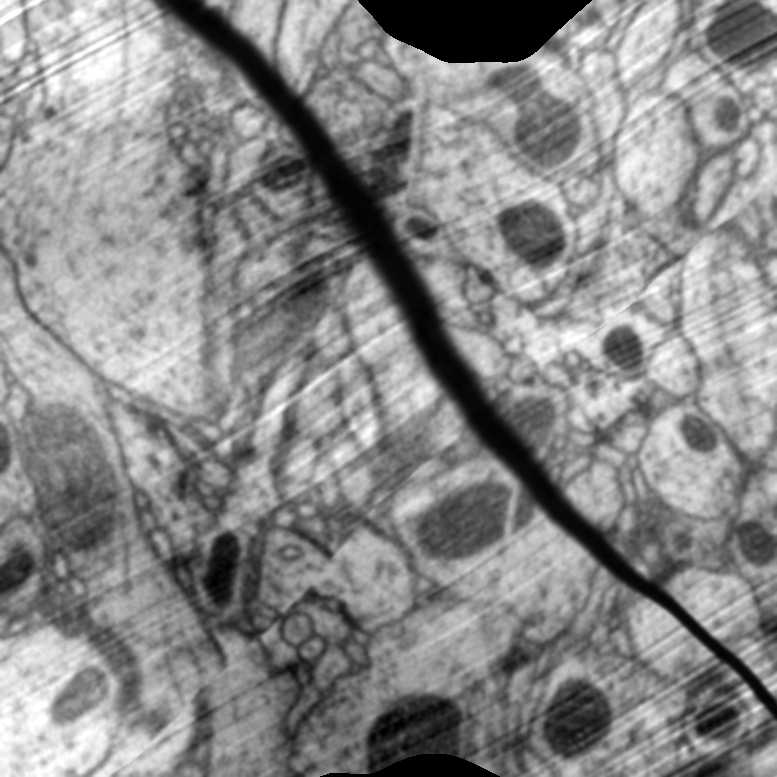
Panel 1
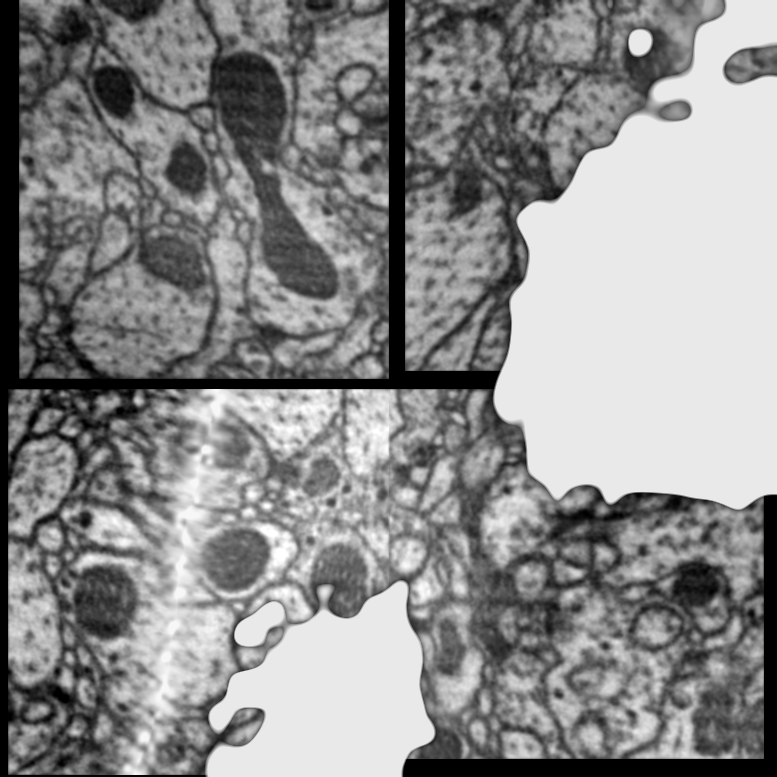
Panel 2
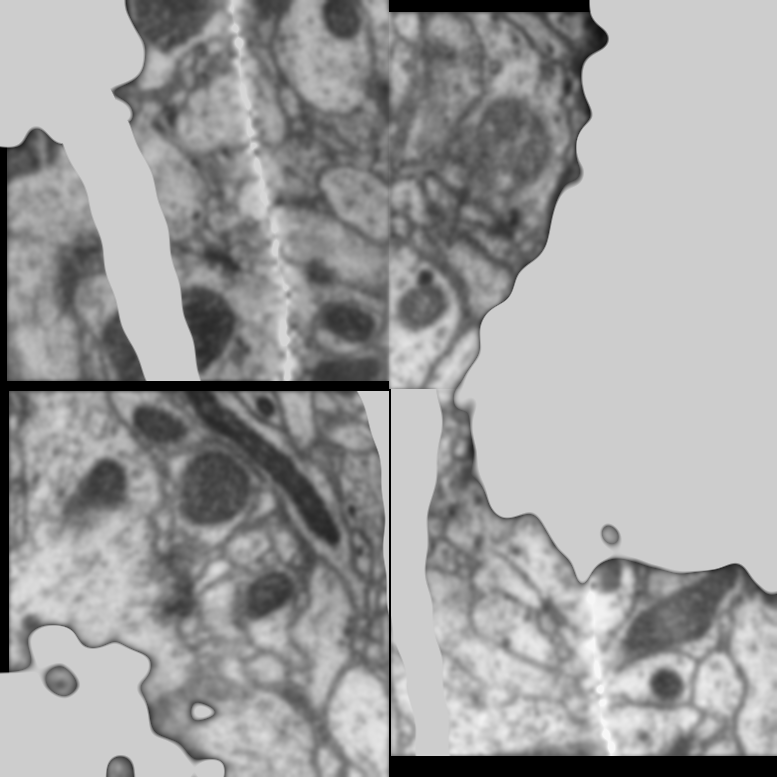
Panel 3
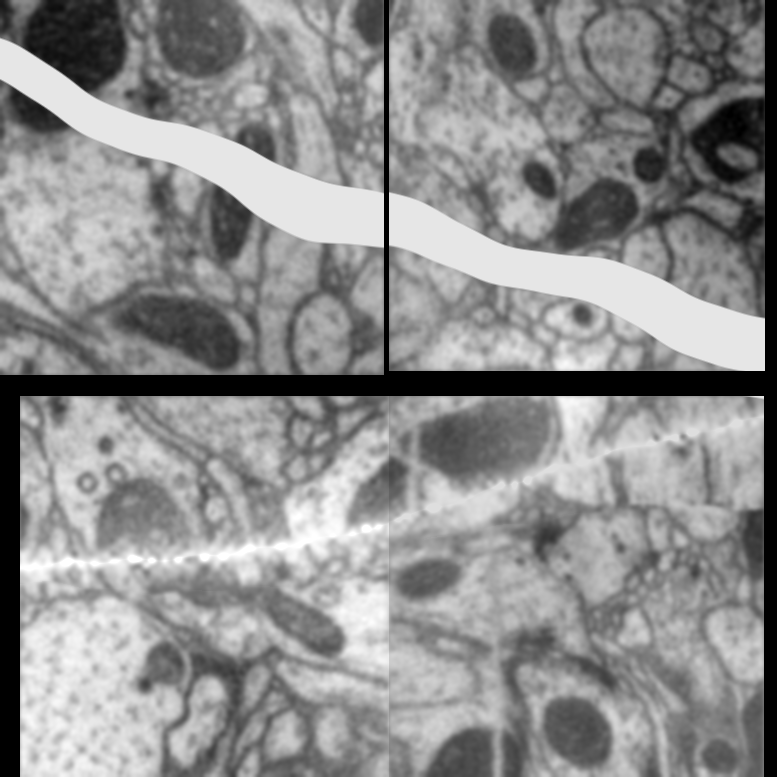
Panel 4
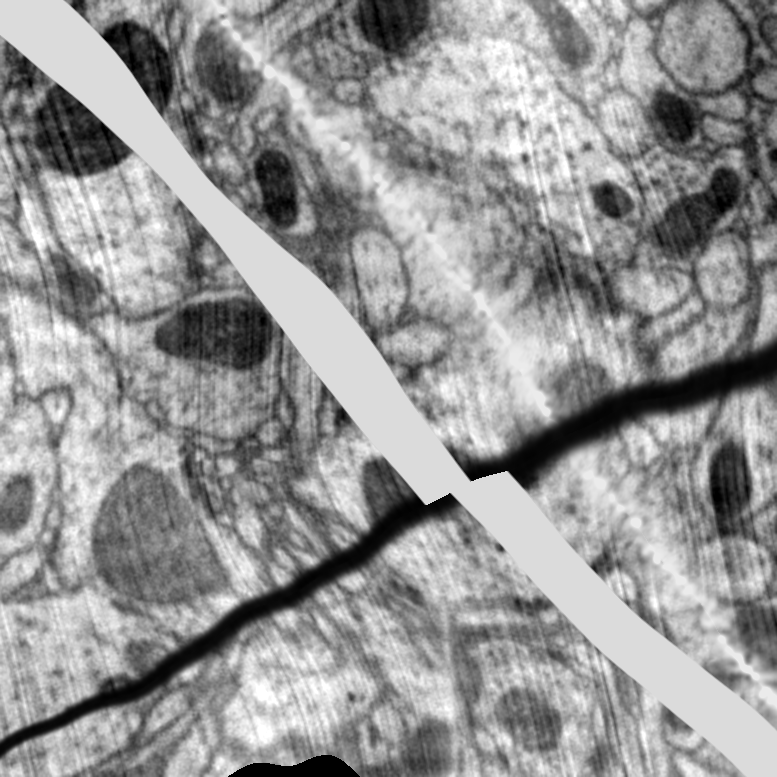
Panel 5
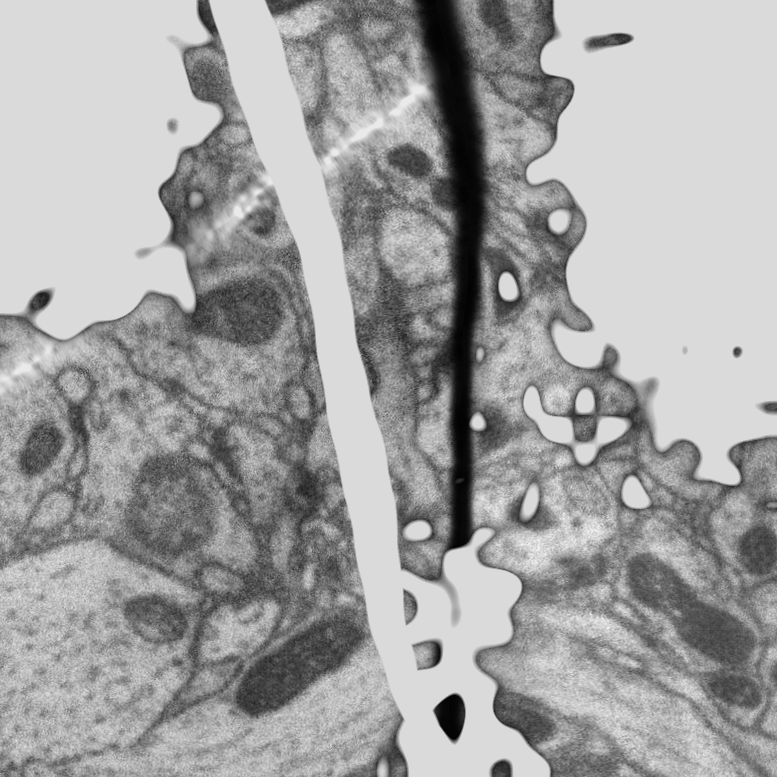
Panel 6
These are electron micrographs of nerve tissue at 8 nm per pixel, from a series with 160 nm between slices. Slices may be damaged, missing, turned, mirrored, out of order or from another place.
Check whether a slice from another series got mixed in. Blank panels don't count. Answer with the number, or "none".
2

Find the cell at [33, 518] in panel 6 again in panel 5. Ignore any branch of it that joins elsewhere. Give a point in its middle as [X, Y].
[22, 570]

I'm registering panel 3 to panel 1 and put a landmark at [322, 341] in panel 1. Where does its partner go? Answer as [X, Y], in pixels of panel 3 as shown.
[327, 750]

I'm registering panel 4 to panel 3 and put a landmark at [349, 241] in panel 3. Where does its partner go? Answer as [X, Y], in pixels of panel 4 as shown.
[722, 681]

